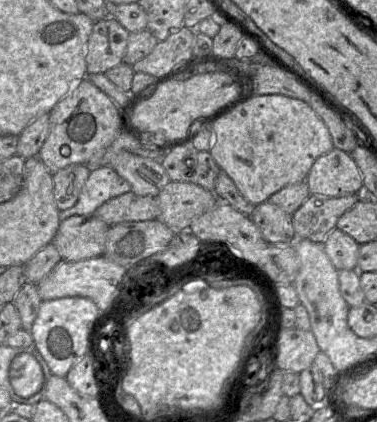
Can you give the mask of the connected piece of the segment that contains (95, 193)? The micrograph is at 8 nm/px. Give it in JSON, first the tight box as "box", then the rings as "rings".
{"box":[59,167,131,222],"rings":[[[112,167],[92,168],[76,204],[59,211],[60,222],[74,215],[93,216],[108,200],[131,191],[131,185]]]}

